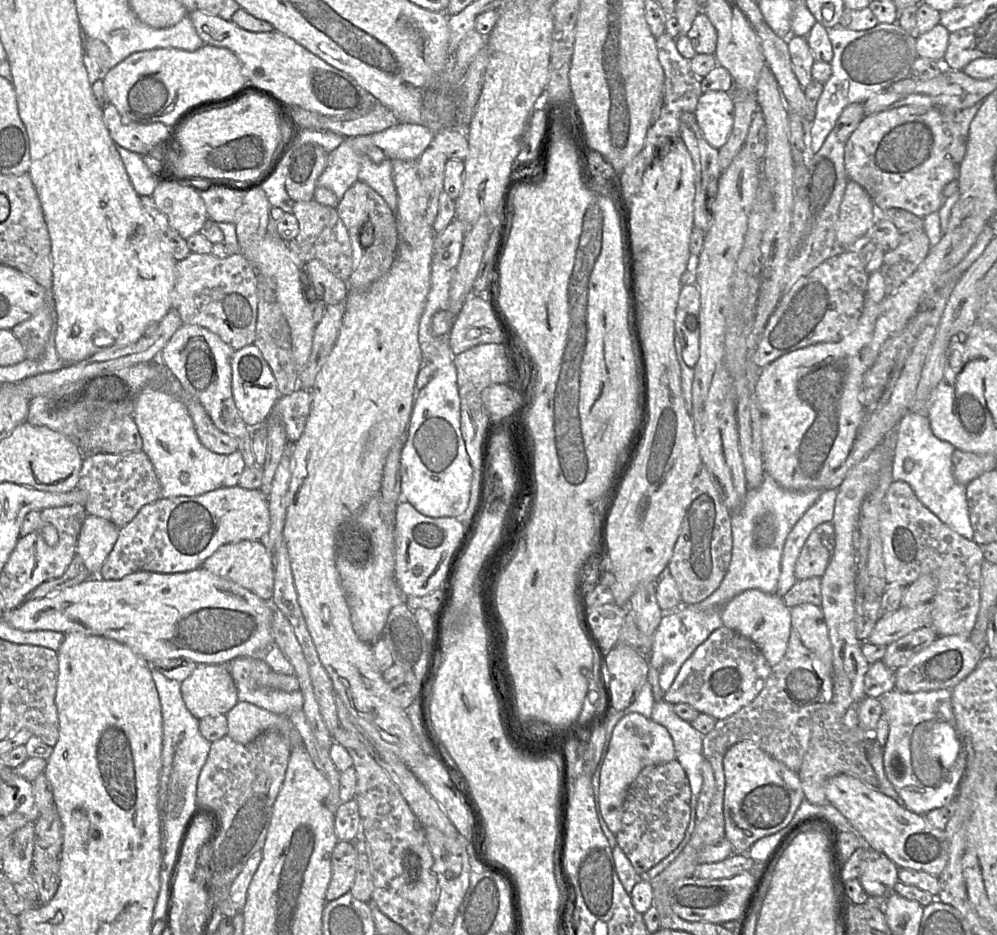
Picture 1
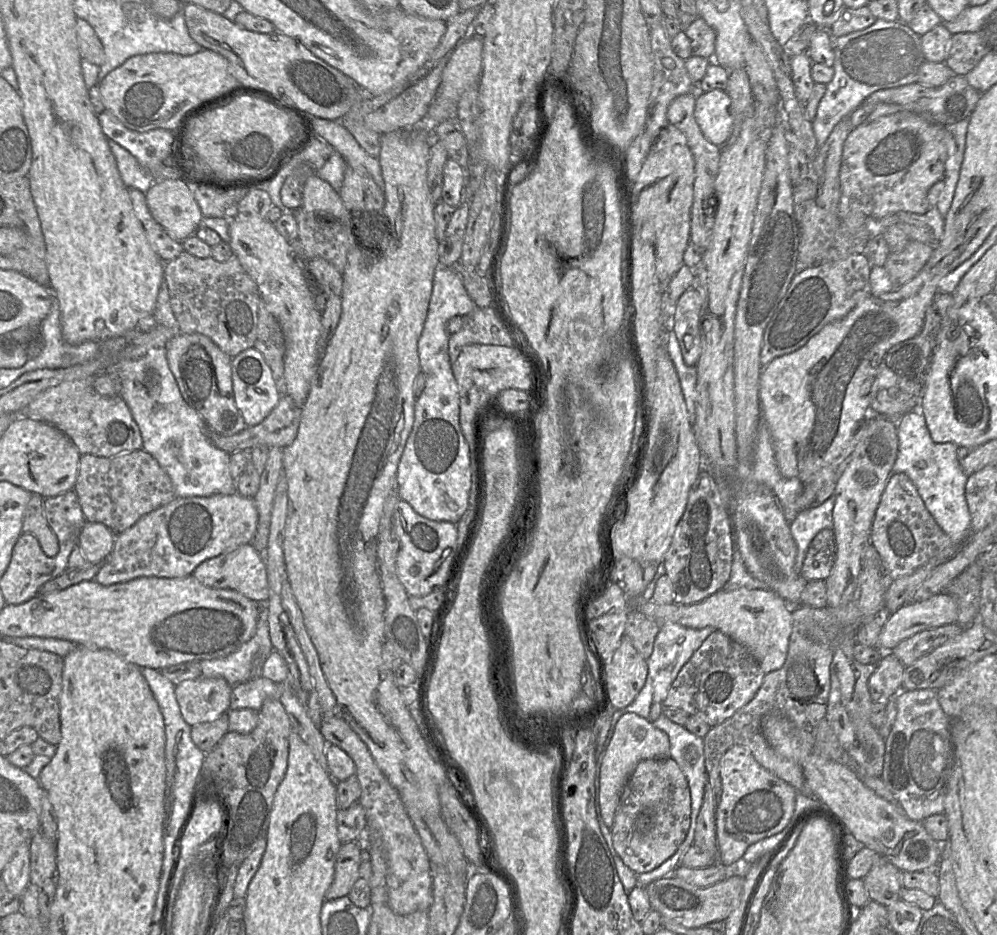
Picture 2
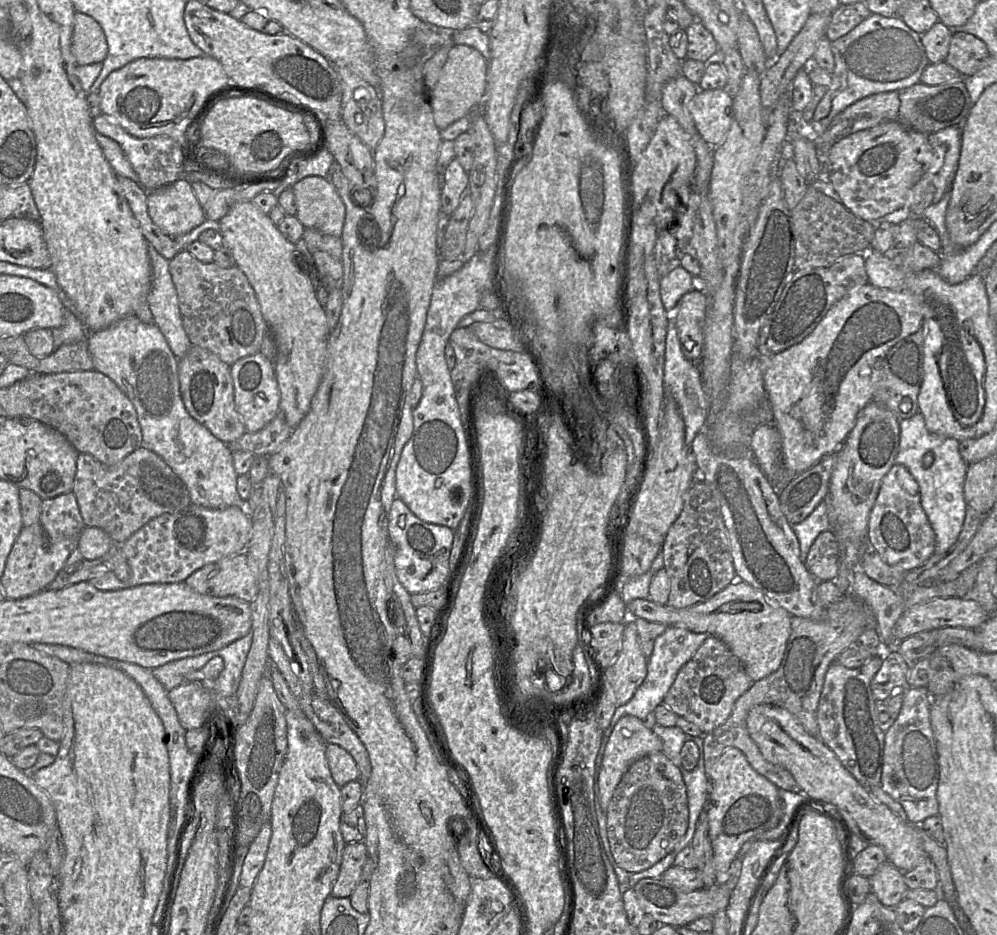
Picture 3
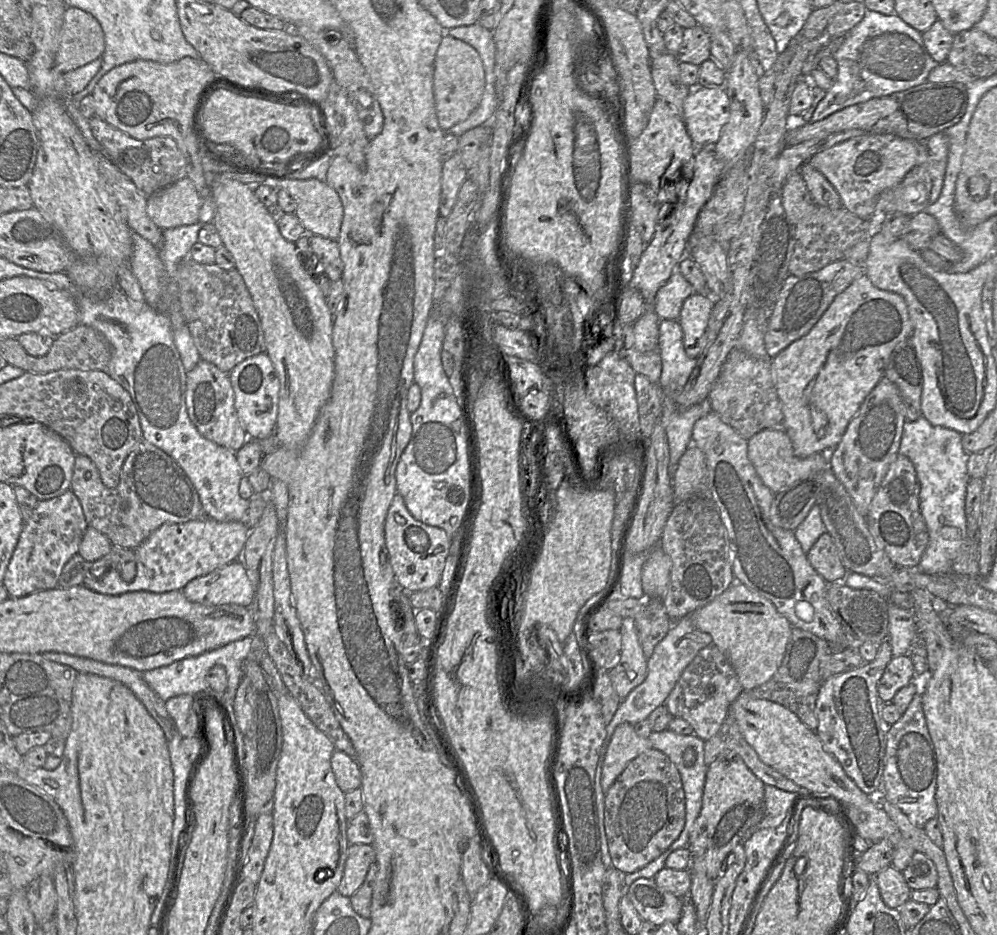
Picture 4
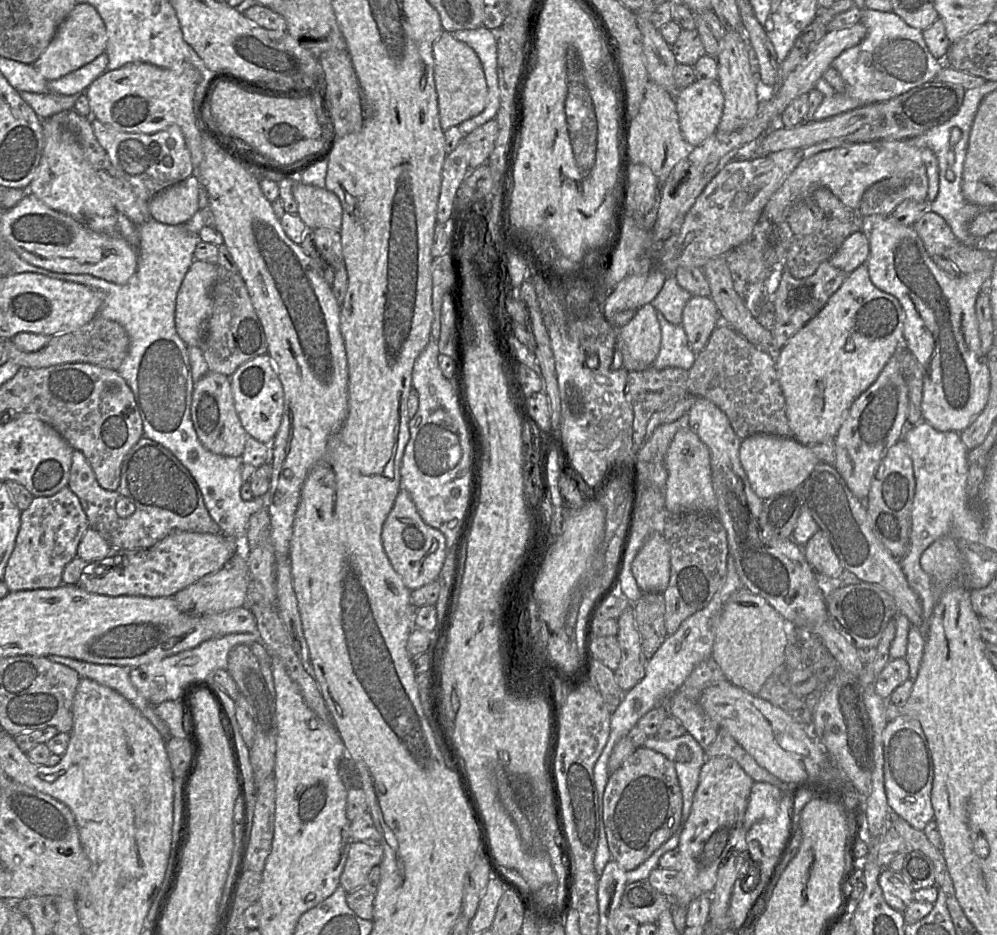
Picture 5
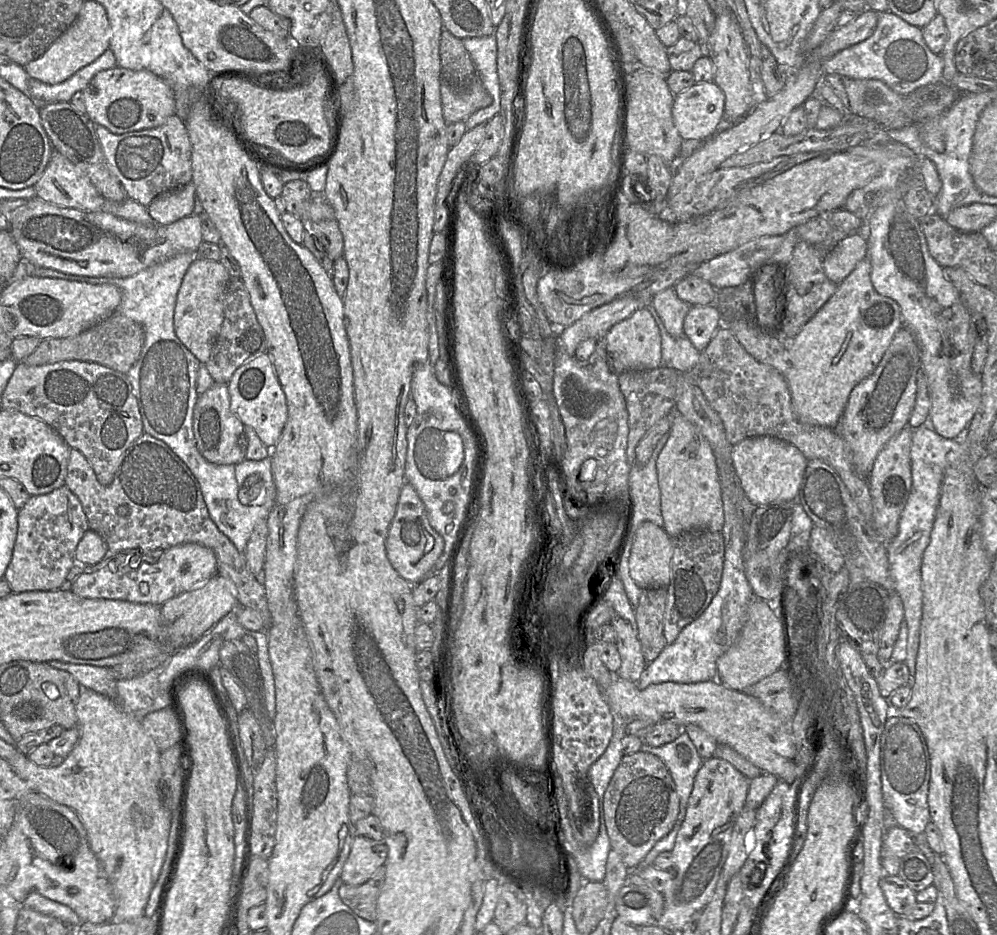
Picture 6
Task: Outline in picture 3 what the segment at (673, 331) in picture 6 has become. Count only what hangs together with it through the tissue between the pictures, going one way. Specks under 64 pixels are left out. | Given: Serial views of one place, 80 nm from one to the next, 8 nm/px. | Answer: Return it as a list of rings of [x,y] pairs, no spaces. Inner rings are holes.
[[[681,265],[671,269],[660,278],[660,295],[665,310],[672,314],[682,296],[692,289],[706,293],[706,283],[693,277]]]

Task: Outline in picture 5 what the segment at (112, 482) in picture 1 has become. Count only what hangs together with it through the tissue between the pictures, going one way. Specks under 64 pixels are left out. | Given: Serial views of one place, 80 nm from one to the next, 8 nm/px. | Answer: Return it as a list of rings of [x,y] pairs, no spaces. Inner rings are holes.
[[[145,436],[125,456],[120,483],[114,491],[99,485],[88,460],[75,449],[67,487],[78,497],[90,528],[96,530],[114,552],[150,549],[175,531],[221,533],[190,472],[167,448]]]

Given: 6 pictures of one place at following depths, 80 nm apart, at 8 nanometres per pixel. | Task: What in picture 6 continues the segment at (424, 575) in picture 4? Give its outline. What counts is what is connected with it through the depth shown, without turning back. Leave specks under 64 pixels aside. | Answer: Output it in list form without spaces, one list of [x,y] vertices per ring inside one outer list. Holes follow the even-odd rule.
[[[405,482],[400,490],[395,515],[390,523],[385,549],[393,568],[410,584],[417,584],[427,577],[437,575],[431,568],[440,557],[444,540],[430,525],[427,511],[414,487]]]

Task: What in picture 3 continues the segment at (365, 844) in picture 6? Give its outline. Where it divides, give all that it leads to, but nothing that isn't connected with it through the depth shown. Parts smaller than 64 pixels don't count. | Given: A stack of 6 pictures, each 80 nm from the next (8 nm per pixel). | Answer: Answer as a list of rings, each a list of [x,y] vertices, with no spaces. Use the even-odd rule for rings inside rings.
[[[364,841],[345,844],[339,874],[332,887],[332,896],[350,897],[359,882],[367,857],[368,851]]]

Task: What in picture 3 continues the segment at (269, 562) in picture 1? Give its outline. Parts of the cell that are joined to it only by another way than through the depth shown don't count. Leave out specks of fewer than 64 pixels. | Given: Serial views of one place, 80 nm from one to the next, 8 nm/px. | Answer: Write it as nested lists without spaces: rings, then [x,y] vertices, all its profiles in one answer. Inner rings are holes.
[[[245,551],[203,566],[184,582],[204,595],[233,596],[249,603],[258,592],[256,575]]]

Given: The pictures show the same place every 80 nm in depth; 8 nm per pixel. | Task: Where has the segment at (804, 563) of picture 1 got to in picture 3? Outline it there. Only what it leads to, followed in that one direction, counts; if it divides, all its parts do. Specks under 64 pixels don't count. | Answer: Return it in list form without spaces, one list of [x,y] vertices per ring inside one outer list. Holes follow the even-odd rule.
[[[831,529],[821,532],[805,560],[807,570],[818,581],[832,581],[839,569],[839,544]]]

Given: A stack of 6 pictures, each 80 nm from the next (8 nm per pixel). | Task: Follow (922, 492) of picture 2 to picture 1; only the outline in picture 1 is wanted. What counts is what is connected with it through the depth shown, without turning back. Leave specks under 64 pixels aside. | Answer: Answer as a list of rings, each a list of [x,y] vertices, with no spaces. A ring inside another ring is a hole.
[[[907,412],[898,422],[896,429],[896,447],[892,463],[894,481],[906,482],[920,502],[933,512],[949,528],[973,541],[973,529],[970,523],[966,487],[959,484],[952,472],[952,454],[955,447],[949,442],[938,439],[932,432],[928,417],[915,412]],[[911,459],[914,467],[911,472],[904,469],[904,461]]]

